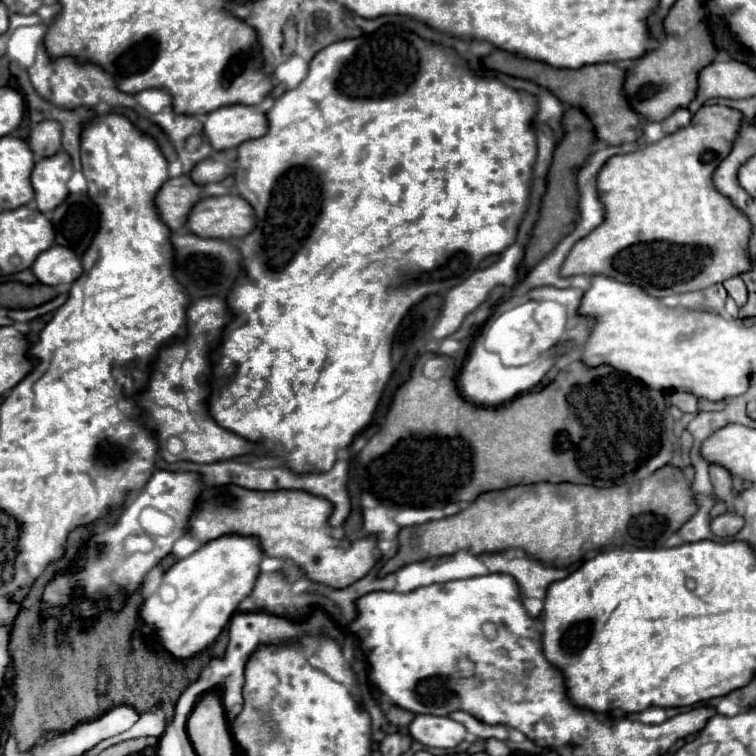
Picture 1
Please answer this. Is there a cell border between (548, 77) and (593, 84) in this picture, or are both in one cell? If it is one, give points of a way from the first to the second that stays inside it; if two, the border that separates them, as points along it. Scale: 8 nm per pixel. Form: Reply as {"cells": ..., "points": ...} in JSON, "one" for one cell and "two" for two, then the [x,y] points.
{"cells":"one","points":[[571,79]]}

